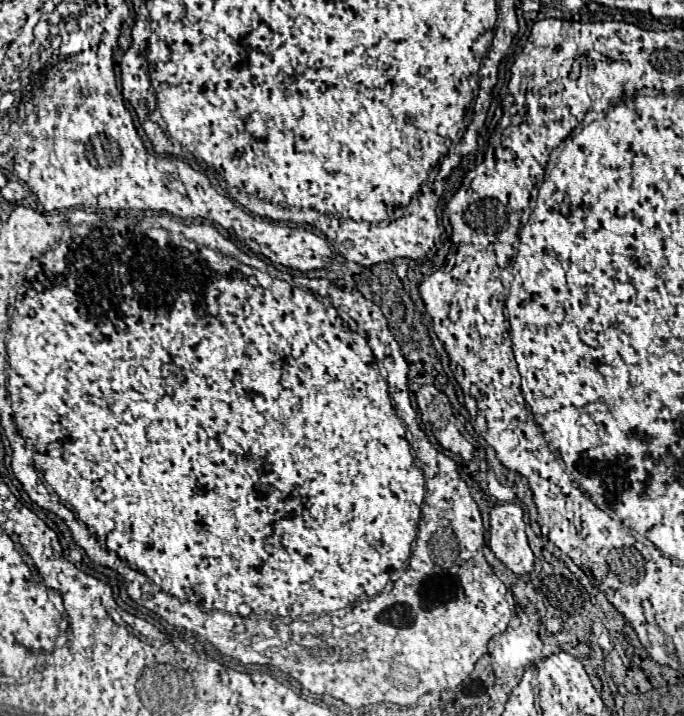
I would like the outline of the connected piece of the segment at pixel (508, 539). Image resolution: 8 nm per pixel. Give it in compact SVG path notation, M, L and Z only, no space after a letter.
M520 503L496 505L490 511L490 549L514 573L532 571L534 553L528 547L524 509Z

